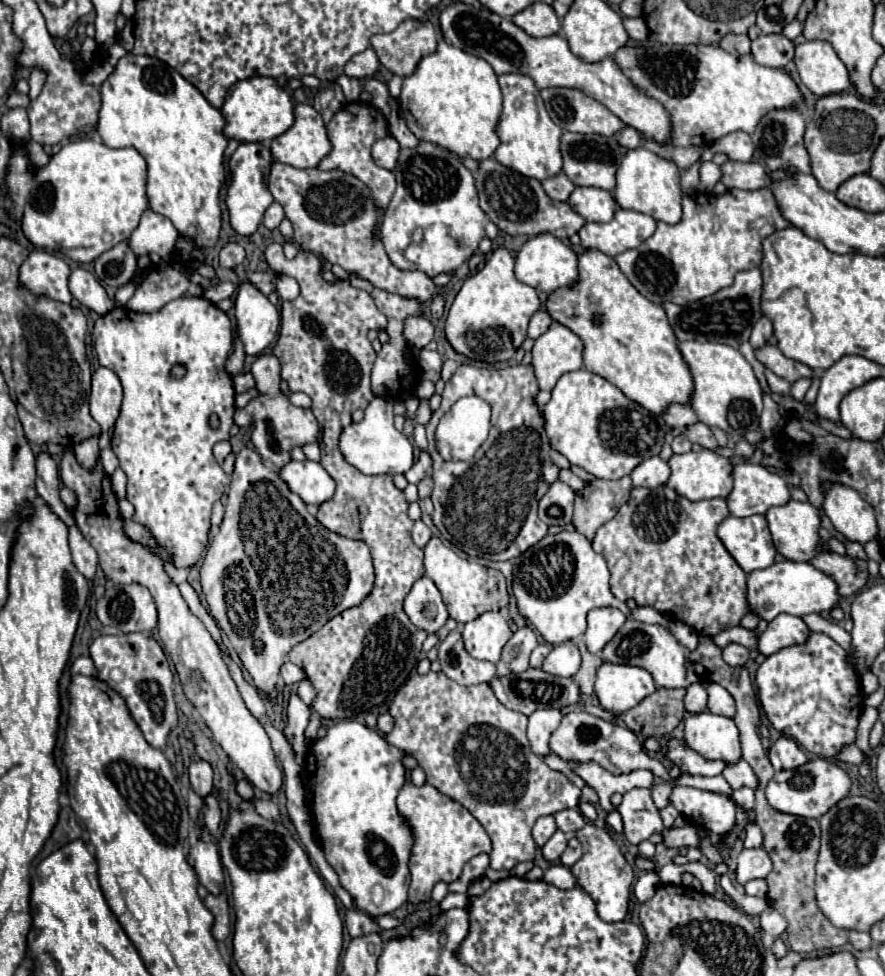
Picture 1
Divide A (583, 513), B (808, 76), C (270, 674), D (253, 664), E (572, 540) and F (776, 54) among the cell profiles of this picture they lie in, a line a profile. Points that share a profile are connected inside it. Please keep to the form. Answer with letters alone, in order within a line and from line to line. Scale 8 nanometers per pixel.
A
B
C D
E
F

